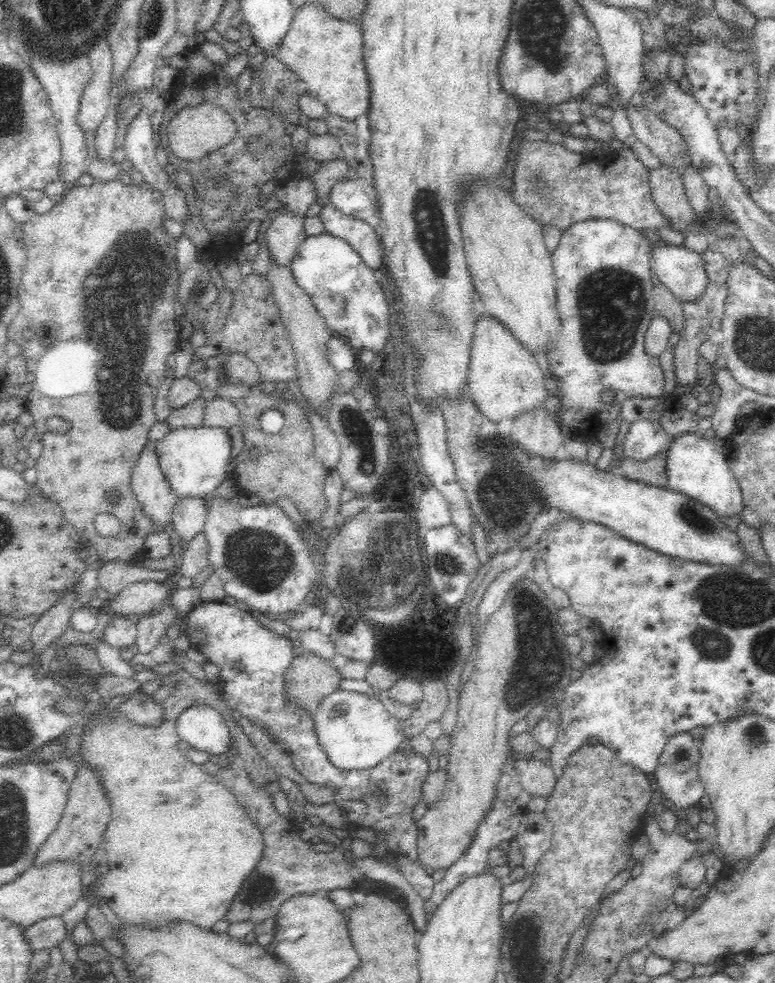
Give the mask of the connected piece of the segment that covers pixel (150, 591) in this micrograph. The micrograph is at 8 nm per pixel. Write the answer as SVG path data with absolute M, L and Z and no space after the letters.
M142 580L129 584L121 590L109 603L114 615L146 616L152 610L162 608L164 600L171 594L171 589L156 581Z

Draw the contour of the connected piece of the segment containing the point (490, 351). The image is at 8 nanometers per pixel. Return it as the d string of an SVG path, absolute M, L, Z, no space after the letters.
M488 314L478 315L470 346L466 390L480 413L491 422L514 420L525 410L542 409L547 399L544 375L534 353L528 351L516 337Z

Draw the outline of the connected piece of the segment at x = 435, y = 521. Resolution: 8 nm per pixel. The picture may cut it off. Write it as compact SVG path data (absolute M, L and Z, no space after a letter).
M428 486L417 504L416 528L421 532L451 523L451 508L436 487Z

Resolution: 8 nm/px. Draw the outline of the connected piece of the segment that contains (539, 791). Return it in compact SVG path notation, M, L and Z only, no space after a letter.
M517 758L515 770L518 772L520 785L527 794L549 797L554 792L558 779L548 762Z

